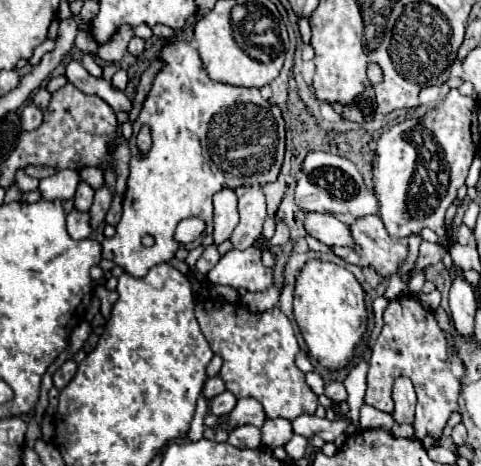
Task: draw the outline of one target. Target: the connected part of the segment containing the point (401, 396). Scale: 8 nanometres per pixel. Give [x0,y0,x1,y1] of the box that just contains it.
[392,377,416,423]

